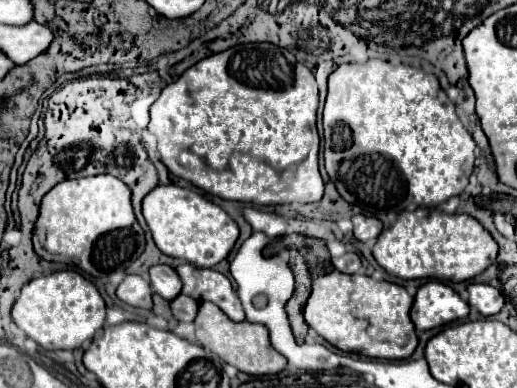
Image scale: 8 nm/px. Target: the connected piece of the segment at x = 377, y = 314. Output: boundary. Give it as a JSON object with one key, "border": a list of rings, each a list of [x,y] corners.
{"border":[[[331,271],[313,281],[311,295],[305,305],[305,321],[333,347],[359,353],[373,359],[407,359],[417,347],[417,335],[409,317],[413,297],[405,287],[375,281],[367,275],[345,275]]]}

